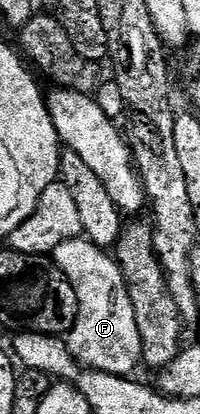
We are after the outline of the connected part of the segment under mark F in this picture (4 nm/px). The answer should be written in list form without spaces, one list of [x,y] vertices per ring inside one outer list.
[[[77,238],[62,242],[50,254],[51,259],[66,274],[74,294],[78,294],[78,318],[71,332],[67,333],[68,349],[72,357],[83,367],[93,368],[106,374],[128,376],[142,364],[142,338],[138,334],[138,322],[134,319],[134,302],[130,302],[128,287],[119,264],[105,249],[99,248],[87,238]]]

